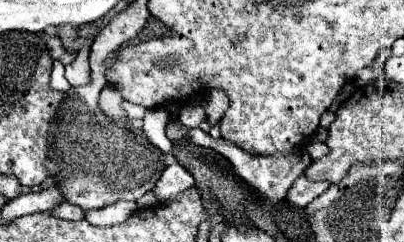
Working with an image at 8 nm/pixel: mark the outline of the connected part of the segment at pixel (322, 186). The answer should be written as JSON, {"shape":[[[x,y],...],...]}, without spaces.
{"shape":[[[300,176],[294,186],[290,188],[288,192],[288,202],[300,206],[300,208],[306,208],[314,198],[318,198],[326,188],[330,186],[330,182],[310,182],[306,180],[304,176]]]}

